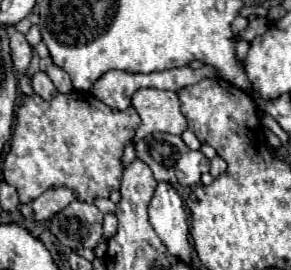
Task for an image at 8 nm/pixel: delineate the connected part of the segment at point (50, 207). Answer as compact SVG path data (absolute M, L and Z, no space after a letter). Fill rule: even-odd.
M52 187L44 191L36 201L20 205L20 211L24 217L32 217L34 221L48 221L68 203L72 203L74 197L74 191L68 187Z

